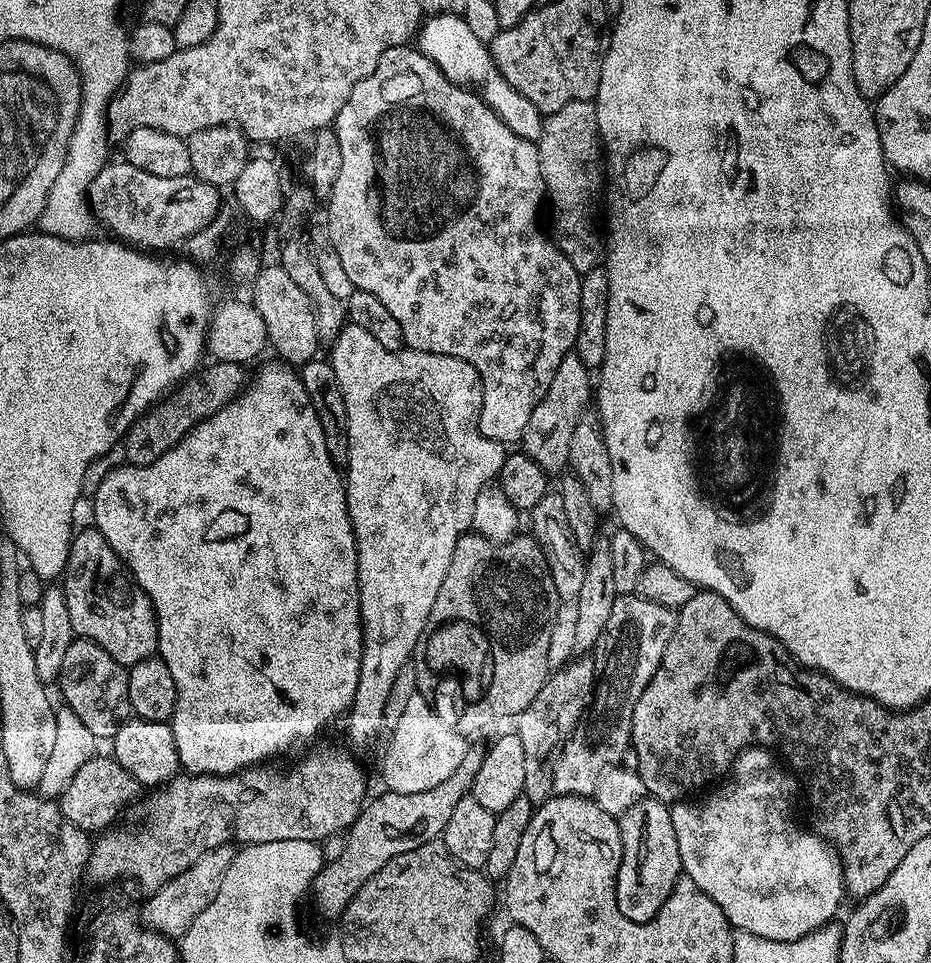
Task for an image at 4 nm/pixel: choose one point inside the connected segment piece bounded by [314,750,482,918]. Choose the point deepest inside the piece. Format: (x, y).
(394, 824)

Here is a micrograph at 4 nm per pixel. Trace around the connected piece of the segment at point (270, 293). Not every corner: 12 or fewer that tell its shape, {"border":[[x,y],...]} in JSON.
{"border":[[279,266],[250,303],[271,351],[288,366],[317,355],[316,311]]}

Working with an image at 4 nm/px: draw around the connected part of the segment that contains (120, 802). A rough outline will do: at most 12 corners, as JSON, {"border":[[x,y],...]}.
{"border":[[95,754],[58,797],[81,832],[115,825],[132,777]]}

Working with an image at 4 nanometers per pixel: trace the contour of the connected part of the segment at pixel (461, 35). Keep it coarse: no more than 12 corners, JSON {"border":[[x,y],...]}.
{"border":[[429,15],[423,56],[485,100],[518,138],[539,141],[534,102],[502,78],[463,15]]}

